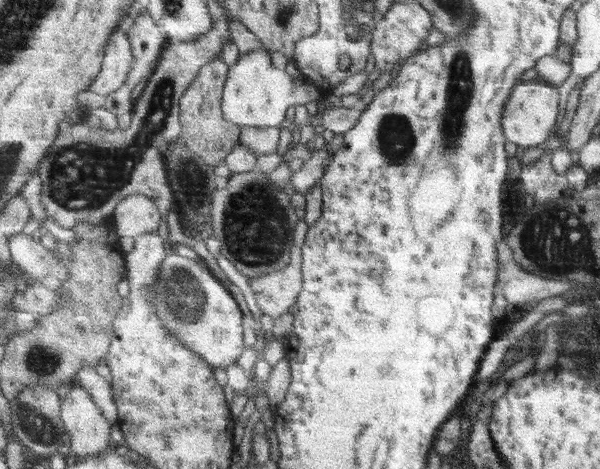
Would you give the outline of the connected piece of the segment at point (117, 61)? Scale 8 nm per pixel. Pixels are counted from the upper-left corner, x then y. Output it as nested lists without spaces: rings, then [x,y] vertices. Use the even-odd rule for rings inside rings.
[[[118,28],[109,42],[101,75],[94,81],[91,90],[106,97],[119,91],[132,75],[134,65],[136,55],[129,34]]]

